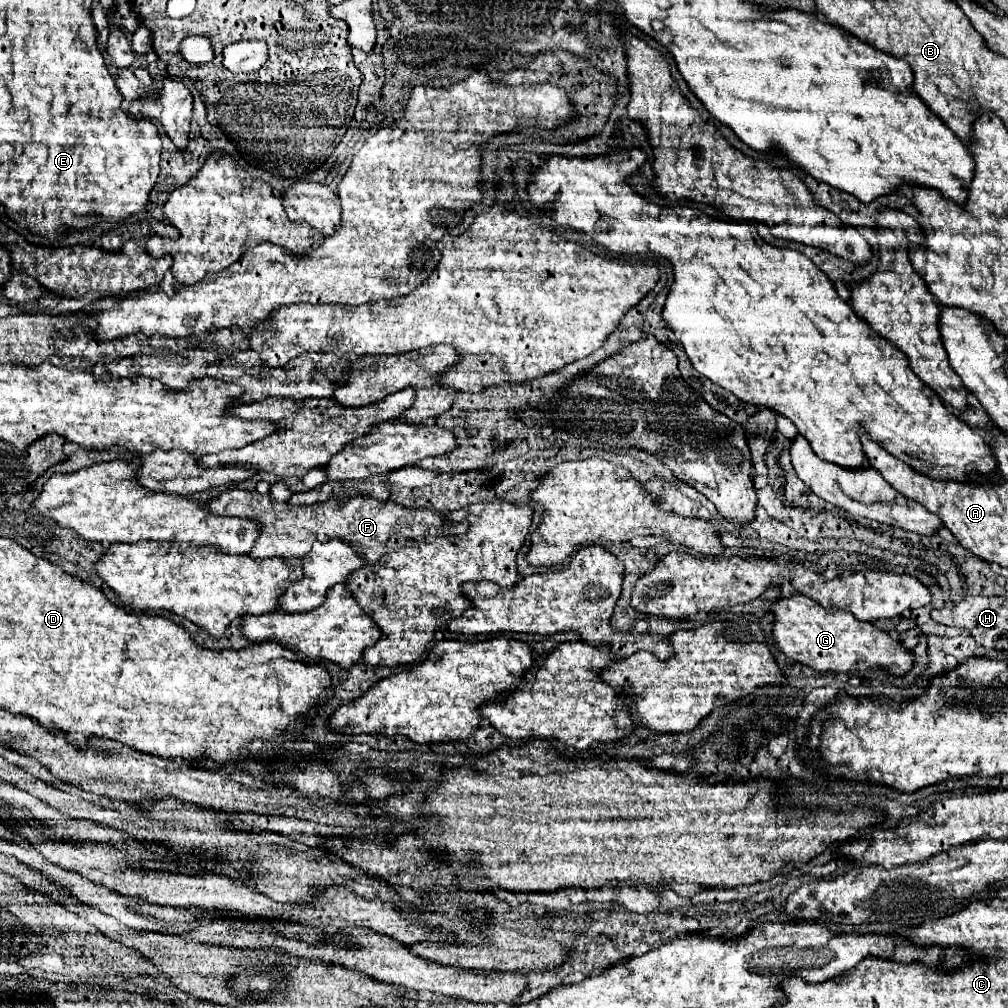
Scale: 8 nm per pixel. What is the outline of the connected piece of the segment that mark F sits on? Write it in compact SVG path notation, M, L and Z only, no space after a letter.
M229 490L211 498L205 504L214 515L253 518L261 524L261 536L257 536L257 544L253 544L253 558L303 558L315 540L325 542L339 538L341 542L353 546L353 550L365 558L365 562L377 562L383 556L383 544L391 534L399 534L403 538L421 538L429 536L433 530L441 530L445 520L421 508L405 508L395 502L379 502L371 496L353 496L353 498L329 498L325 502L317 502L311 506L289 506L287 502L271 502L269 496L257 494L256 491Z

